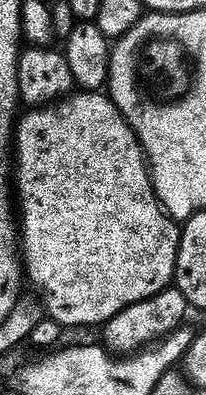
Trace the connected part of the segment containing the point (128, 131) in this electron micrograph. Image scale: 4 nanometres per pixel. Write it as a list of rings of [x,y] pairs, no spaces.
[[[79,91],[54,105],[36,109],[28,112],[28,114],[28,117],[25,118],[24,121],[22,118],[17,125],[17,197],[18,200],[19,197],[23,200],[23,213],[21,209],[21,257],[25,262],[26,276],[28,273],[28,275],[31,276],[32,283],[43,292],[41,301],[45,306],[46,316],[50,318],[50,320],[56,321],[57,324],[64,327],[70,327],[70,325],[96,325],[96,327],[102,327],[106,325],[108,321],[113,320],[121,311],[125,311],[129,307],[133,307],[145,299],[157,295],[161,290],[168,288],[168,286],[174,282],[175,268],[177,267],[177,255],[179,254],[180,226],[177,224],[175,218],[167,216],[163,206],[160,205],[159,196],[155,193],[155,182],[151,180],[149,162],[143,152],[143,146],[139,143],[139,137],[132,131],[131,124],[124,119],[122,111],[115,106],[115,102],[111,100],[110,96],[104,95],[99,91]]]

